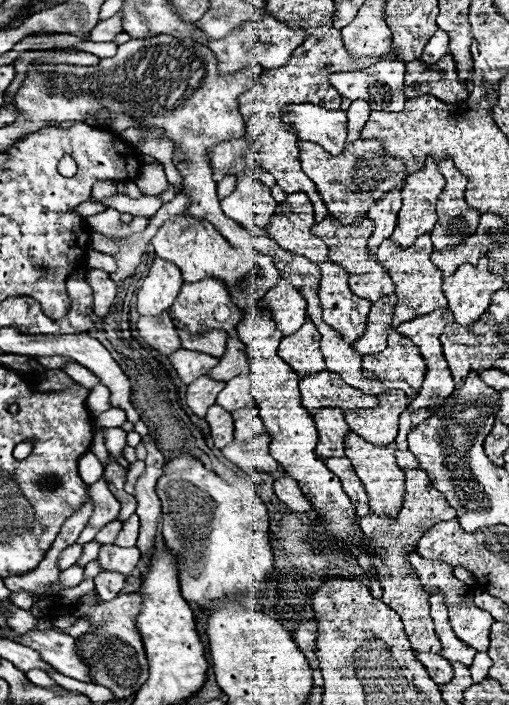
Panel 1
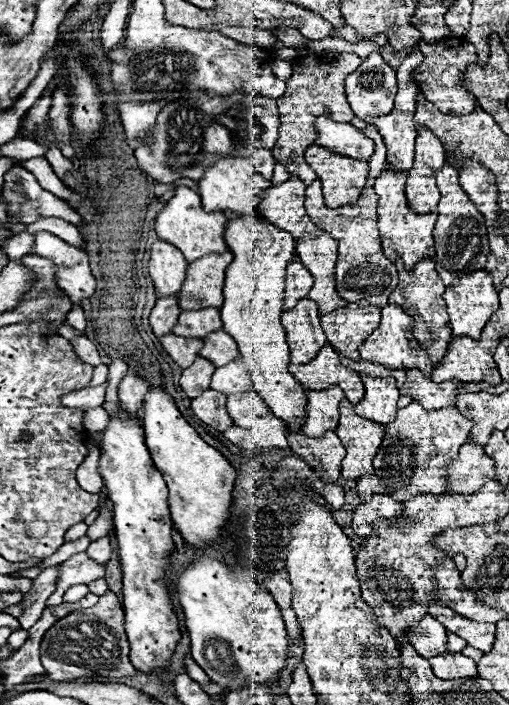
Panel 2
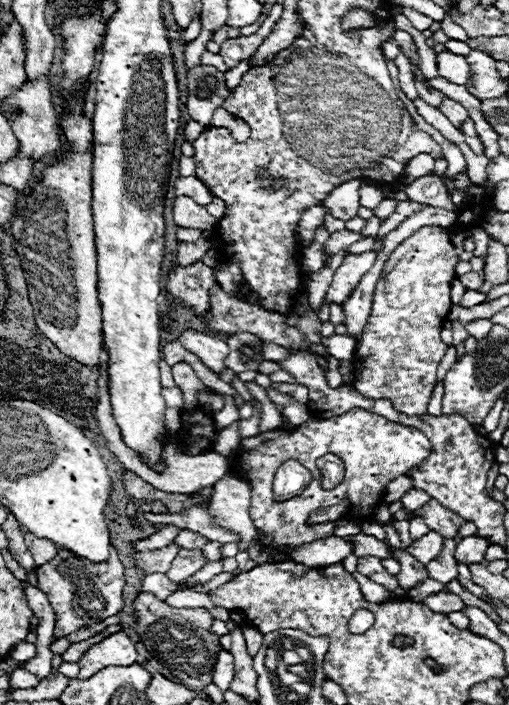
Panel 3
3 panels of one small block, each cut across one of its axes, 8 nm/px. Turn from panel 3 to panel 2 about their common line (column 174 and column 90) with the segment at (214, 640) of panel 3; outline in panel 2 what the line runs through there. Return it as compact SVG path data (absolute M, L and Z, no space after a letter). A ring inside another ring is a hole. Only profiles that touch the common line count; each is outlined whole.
M110 590L104 596L100 596L100 602L96 606L88 610L76 610L58 620L44 634L40 654L42 654L42 666L46 668L46 674L50 676L52 682L74 682L78 678L92 678L92 676L124 678L136 674L134 666L128 660L128 640L124 634L122 602ZM102 640L108 640L108 648L102 646Z

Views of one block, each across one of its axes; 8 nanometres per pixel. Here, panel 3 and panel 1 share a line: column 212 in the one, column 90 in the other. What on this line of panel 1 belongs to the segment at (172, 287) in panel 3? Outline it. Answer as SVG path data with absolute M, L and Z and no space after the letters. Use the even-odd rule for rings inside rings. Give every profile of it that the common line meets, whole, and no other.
M90 268L86 274L86 282L94 290L94 314L104 318L114 304L116 298L116 284L110 280L110 276L104 270Z

